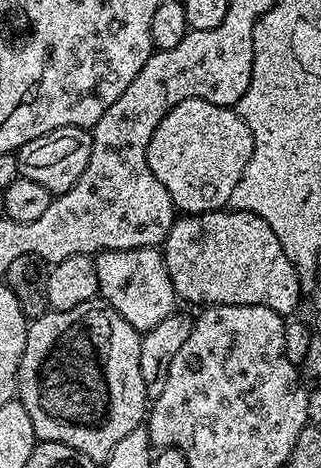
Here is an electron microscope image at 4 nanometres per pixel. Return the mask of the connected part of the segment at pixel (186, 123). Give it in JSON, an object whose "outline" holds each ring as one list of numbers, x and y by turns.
{"outline":[[185,99,157,123,157,131,149,139,147,162,149,171,169,191,176,210,183,215,196,213,214,213,222,210,233,195,233,187,241,179,249,159,253,155,253,135,234,108,226,105,214,105,205,99]]}

